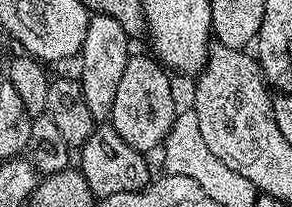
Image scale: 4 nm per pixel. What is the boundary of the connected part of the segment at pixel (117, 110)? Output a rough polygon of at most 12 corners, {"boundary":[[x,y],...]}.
{"boundary":[[128,56],[109,125],[138,153],[158,150],[177,106],[168,70]]}

